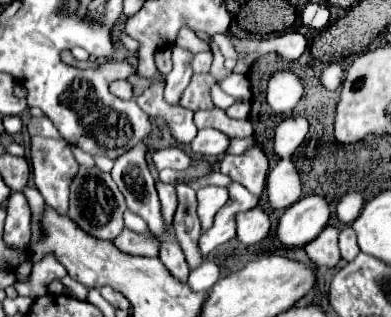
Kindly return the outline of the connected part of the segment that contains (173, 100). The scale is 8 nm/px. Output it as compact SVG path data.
M172 46L172 62L174 68L170 72L170 76L166 76L166 102L170 104L178 104L182 92L186 90L190 78L192 78L192 58L194 52L182 48L182 46Z

